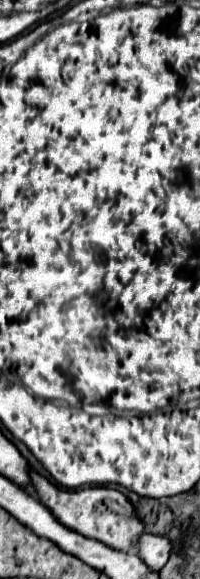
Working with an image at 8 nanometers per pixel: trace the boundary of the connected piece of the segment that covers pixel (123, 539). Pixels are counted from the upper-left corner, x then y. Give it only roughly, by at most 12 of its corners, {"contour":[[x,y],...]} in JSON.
{"contour":[[29,469],[57,521],[109,547],[143,533],[129,499],[109,487],[61,489]]}

